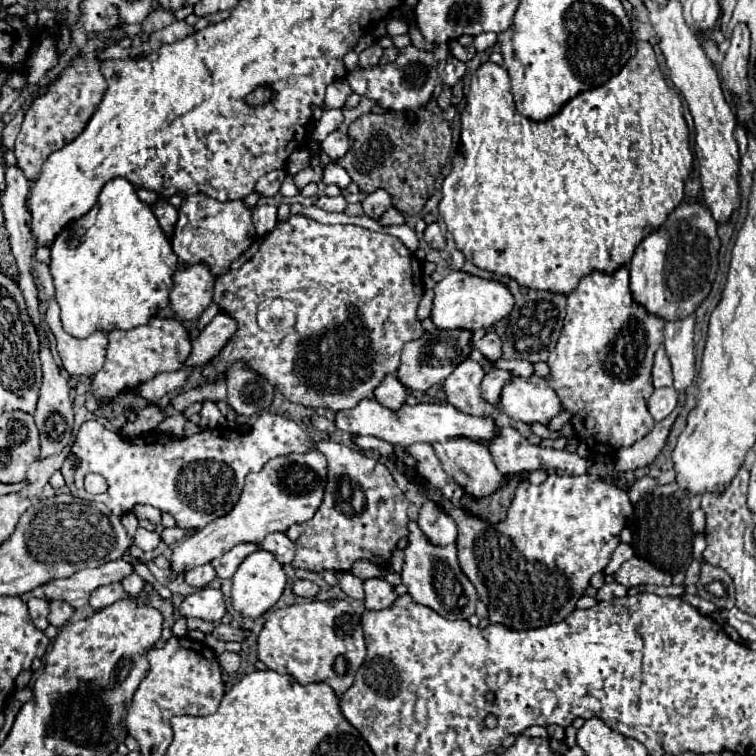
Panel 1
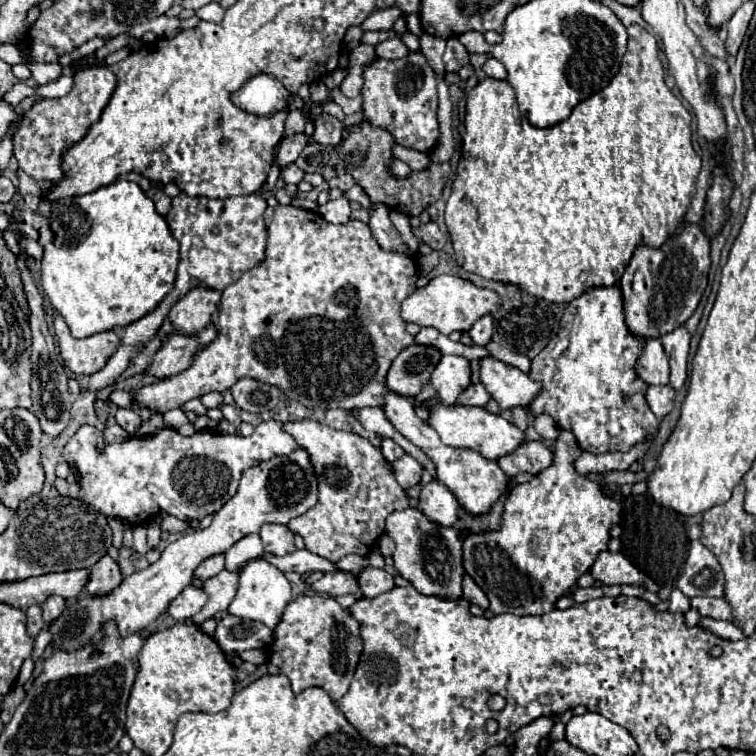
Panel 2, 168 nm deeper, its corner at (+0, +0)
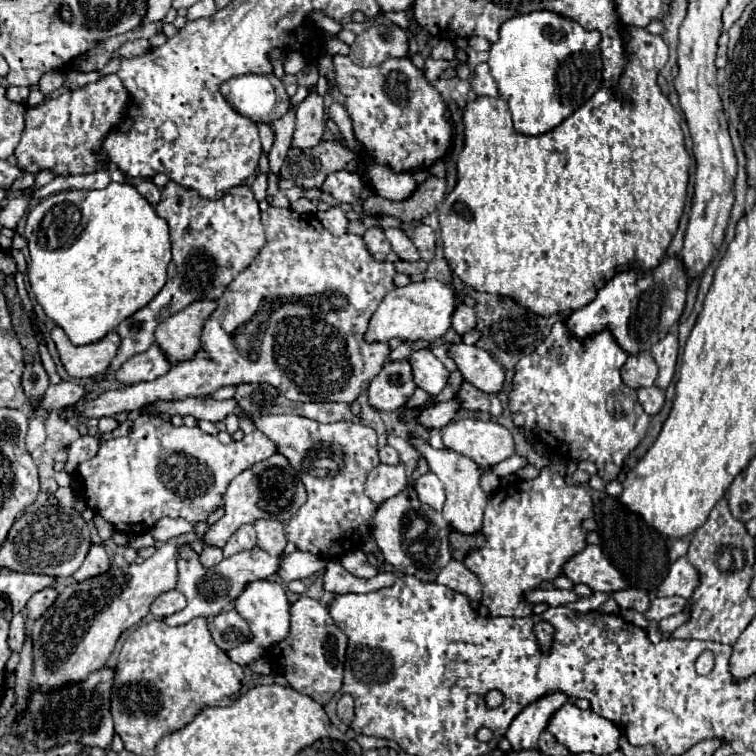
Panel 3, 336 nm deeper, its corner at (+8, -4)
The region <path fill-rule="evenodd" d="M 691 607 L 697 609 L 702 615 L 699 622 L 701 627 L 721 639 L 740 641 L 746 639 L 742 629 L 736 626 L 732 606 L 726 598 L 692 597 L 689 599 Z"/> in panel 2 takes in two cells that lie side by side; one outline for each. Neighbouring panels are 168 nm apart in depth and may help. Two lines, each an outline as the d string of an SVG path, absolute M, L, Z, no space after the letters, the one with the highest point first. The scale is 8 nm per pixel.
M692 597L689 599L691 607L697 609L702 617L710 617L714 620L735 622L732 614L732 606L726 598Z
M703 617L699 622L701 627L708 629L710 633L717 635L721 639L730 641L740 641L746 639L742 629L736 626L735 622L714 620L710 617Z

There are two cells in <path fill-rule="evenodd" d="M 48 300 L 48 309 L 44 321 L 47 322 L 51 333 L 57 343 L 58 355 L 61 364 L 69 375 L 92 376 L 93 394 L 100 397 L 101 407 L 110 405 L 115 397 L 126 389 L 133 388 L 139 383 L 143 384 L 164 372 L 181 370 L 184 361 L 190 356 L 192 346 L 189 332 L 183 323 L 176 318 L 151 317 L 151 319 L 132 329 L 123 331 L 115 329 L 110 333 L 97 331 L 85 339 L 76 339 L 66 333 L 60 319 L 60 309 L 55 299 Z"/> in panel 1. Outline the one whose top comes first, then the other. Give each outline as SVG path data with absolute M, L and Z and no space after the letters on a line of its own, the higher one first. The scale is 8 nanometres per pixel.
M55 299L48 300L44 321L47 322L57 343L61 364L69 375L92 376L104 366L109 339L107 333L97 331L85 339L76 339L66 333L60 319L60 309Z
M155 316L139 327L126 331L115 329L107 333L109 343L104 366L92 378L93 394L100 397L101 407L110 405L115 397L128 388L133 390L138 383L148 382L160 373L182 369L192 352L191 337L182 324L176 318Z

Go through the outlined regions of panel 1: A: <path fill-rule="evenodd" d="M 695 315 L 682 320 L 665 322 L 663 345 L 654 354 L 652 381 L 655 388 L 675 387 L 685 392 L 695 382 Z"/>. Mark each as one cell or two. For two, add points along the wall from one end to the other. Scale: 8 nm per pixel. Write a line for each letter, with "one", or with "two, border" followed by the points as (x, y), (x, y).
A: two, border (663, 345), (670, 363), (673, 385)

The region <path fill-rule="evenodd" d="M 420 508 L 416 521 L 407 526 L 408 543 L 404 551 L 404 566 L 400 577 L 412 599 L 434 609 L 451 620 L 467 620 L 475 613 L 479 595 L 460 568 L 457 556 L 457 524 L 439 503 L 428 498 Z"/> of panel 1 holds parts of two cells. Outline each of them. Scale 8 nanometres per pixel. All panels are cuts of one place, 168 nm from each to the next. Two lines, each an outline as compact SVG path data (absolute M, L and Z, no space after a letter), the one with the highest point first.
M428 498L419 508L417 523L430 543L444 546L457 542L457 524L439 503Z
M409 521L407 526L408 543L404 551L404 566L400 577L412 599L434 609L436 613L451 620L467 620L475 613L479 595L460 568L457 556L457 542L449 545L434 545L427 540L416 521Z

